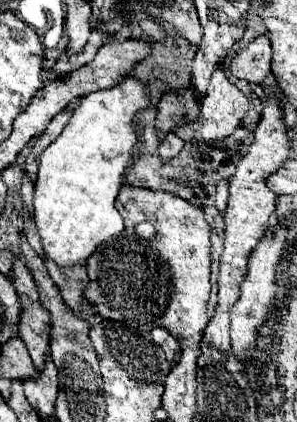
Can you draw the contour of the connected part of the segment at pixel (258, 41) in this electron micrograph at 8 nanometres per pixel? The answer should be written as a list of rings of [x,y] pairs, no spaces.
[[[260,35],[236,53],[236,57],[230,61],[230,71],[250,83],[262,83],[264,77],[270,75],[270,61],[272,43],[268,35]]]

